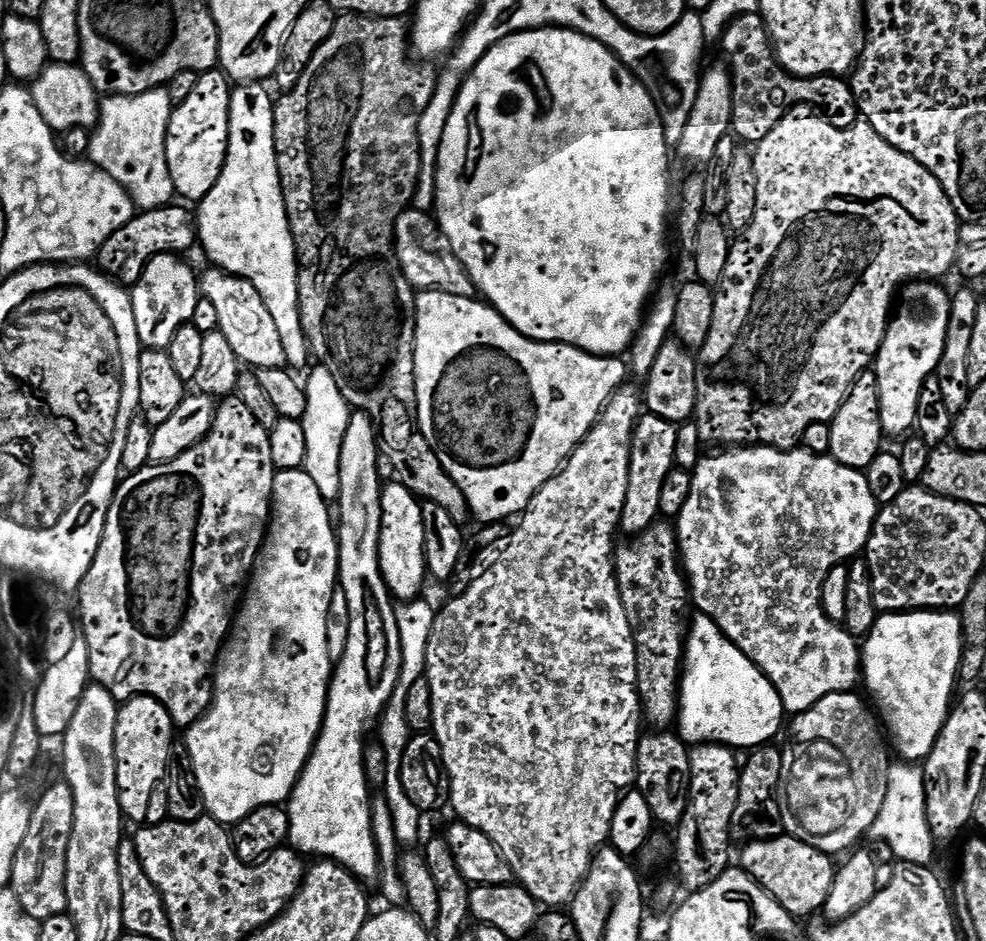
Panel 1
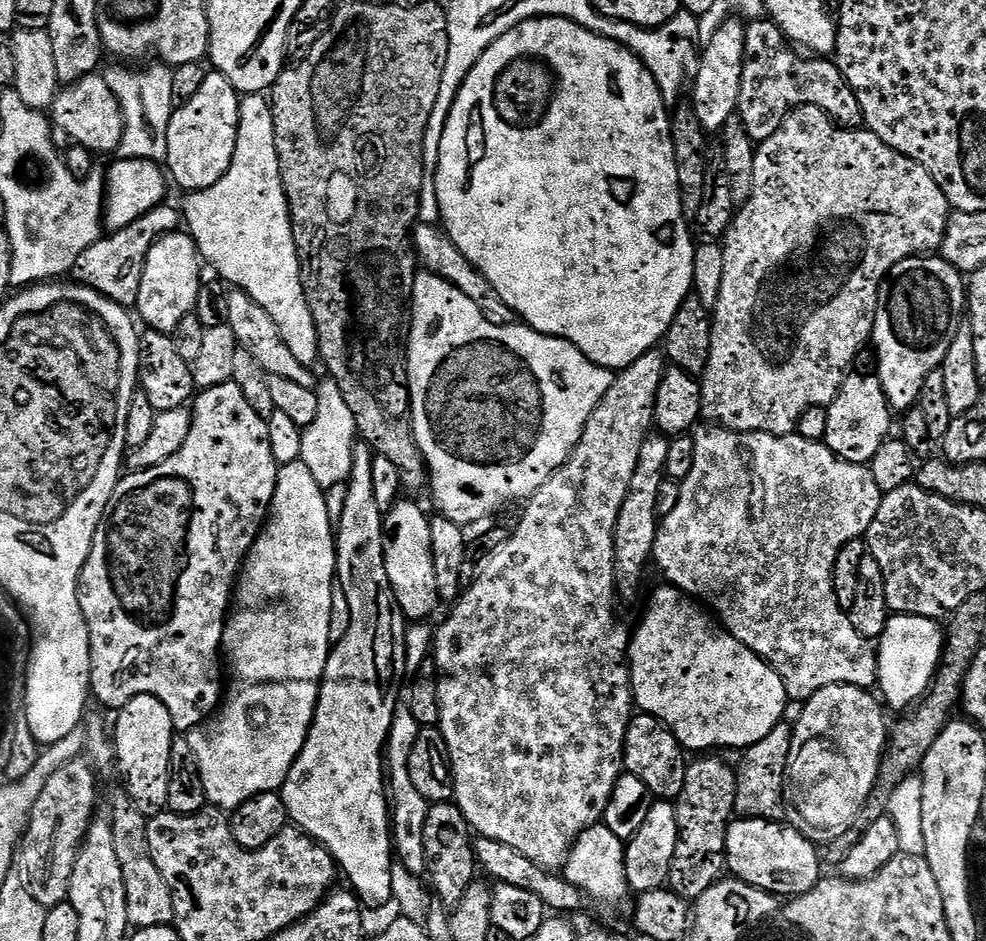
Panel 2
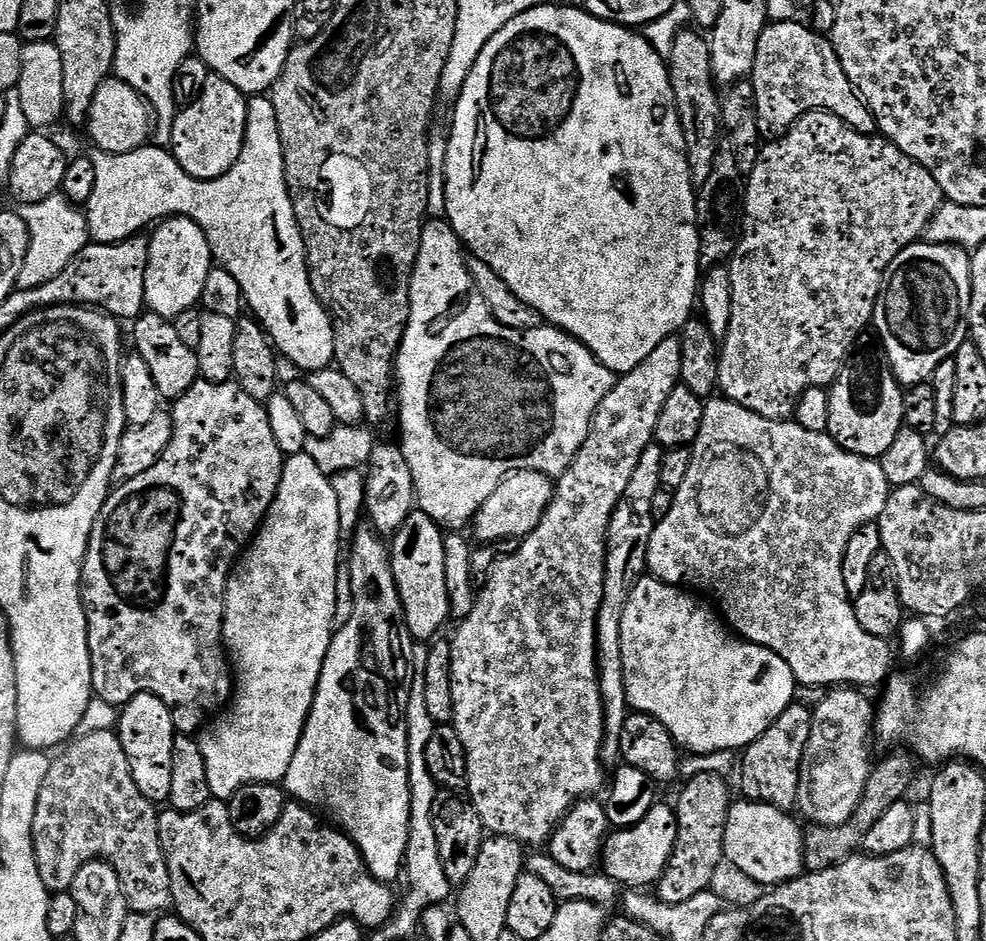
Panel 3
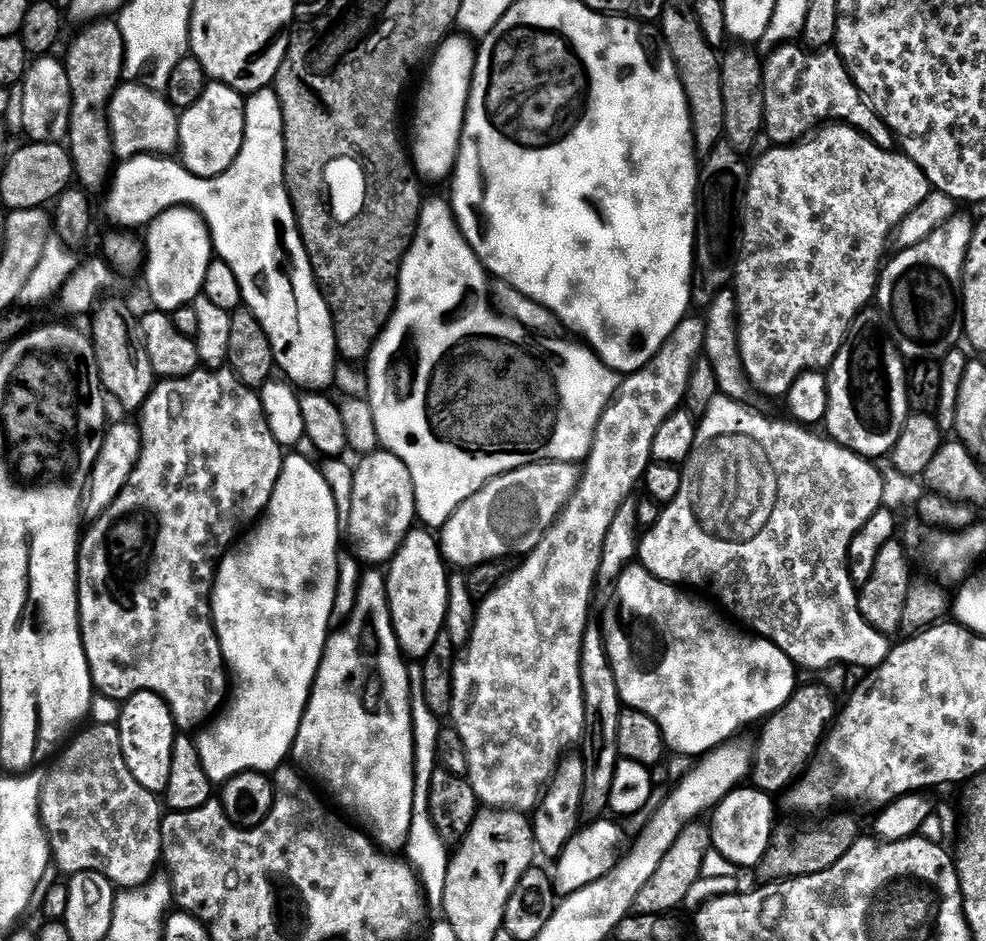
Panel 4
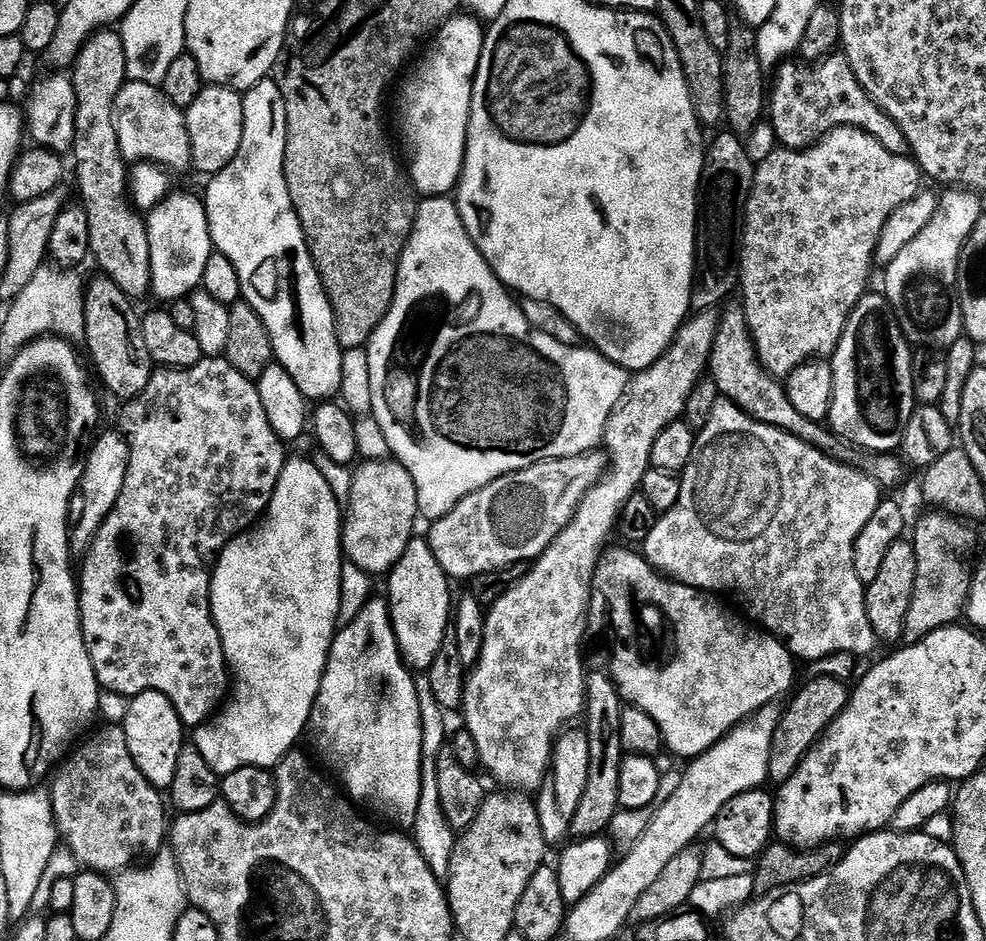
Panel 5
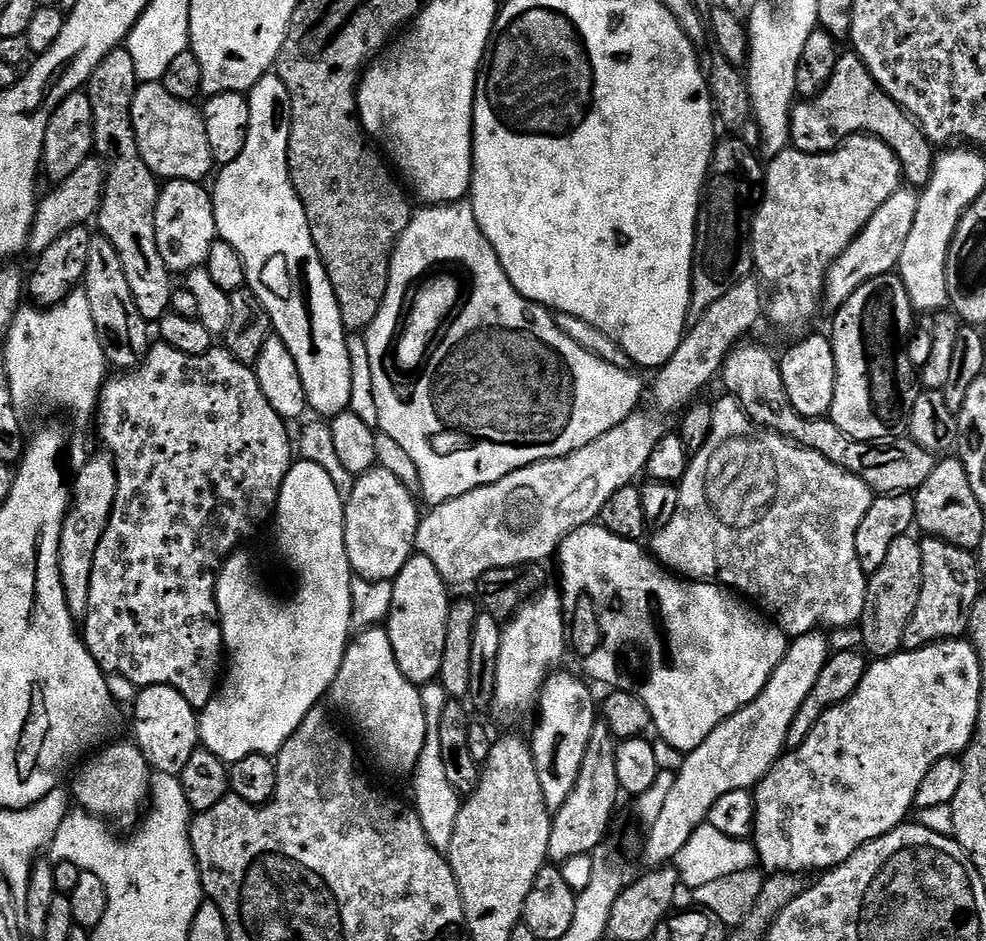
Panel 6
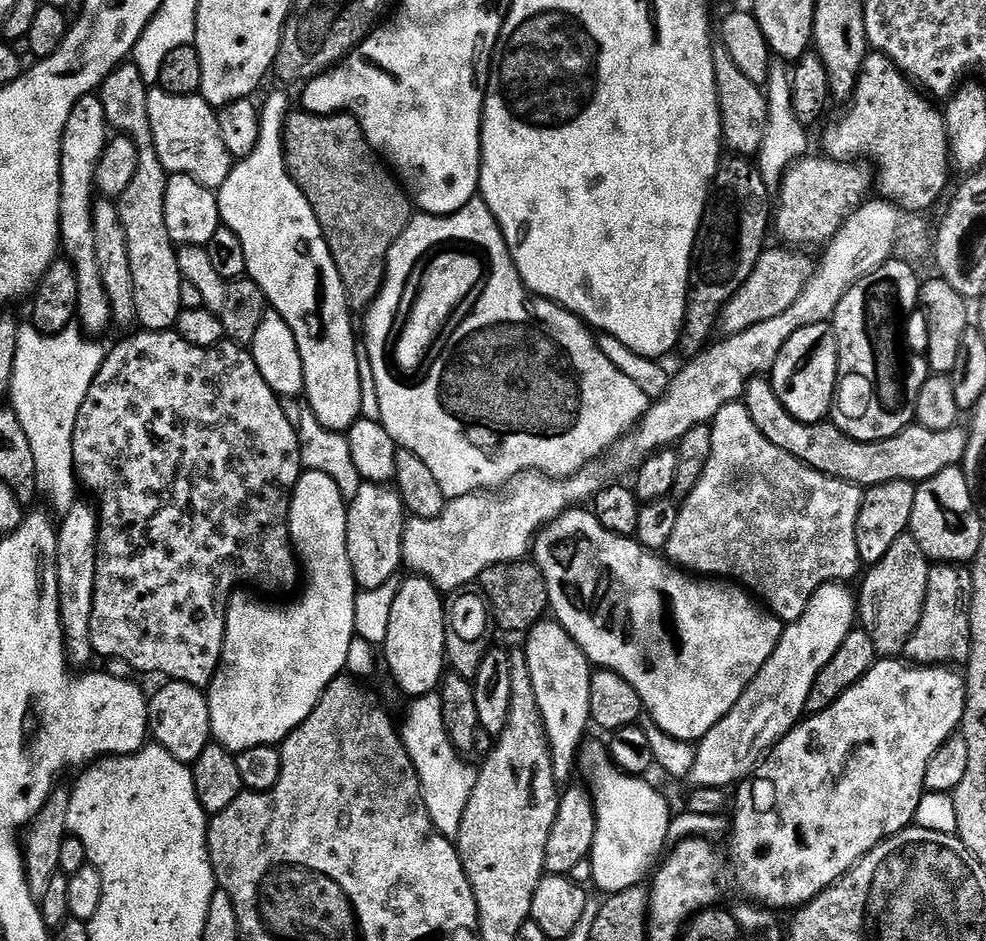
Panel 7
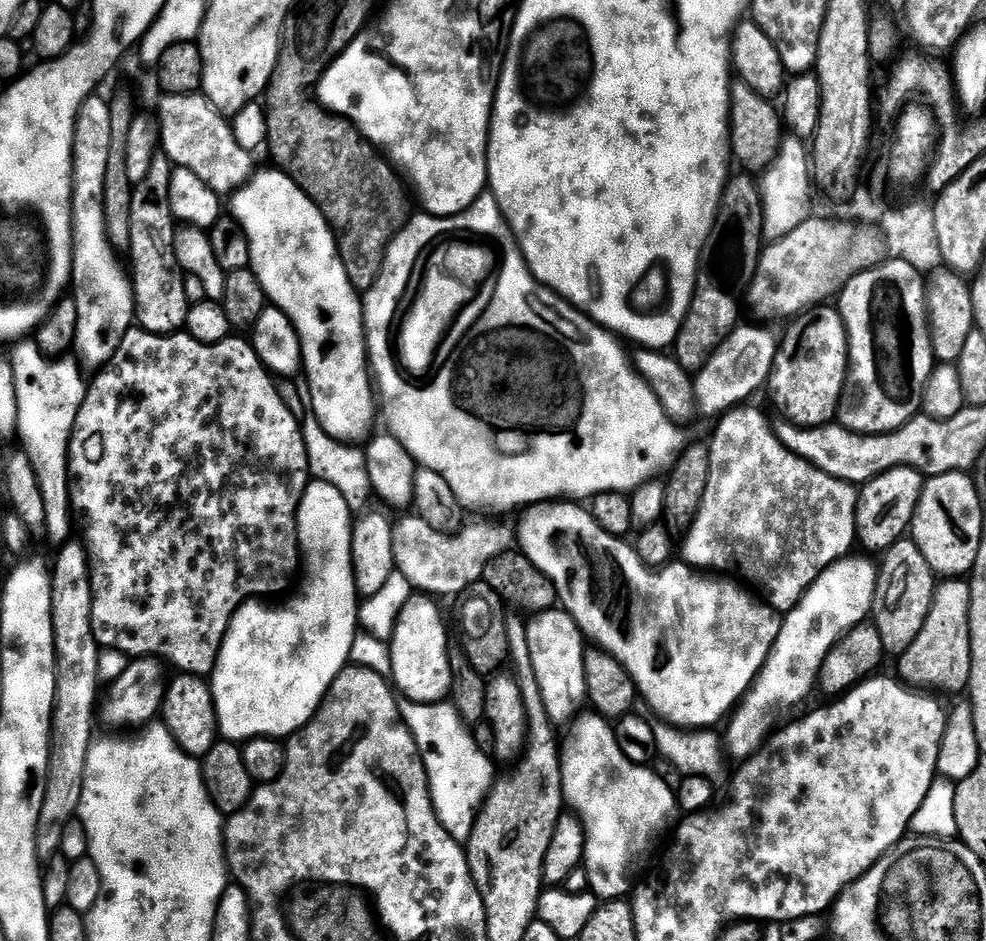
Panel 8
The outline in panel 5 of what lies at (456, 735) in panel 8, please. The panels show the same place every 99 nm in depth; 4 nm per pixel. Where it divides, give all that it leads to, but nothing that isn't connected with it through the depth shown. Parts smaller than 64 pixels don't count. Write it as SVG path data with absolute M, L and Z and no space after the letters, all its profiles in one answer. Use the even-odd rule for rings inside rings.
M426 674L415 677L416 693L418 694L420 717L423 719L423 788L420 791L418 814L412 825L414 843L420 848L420 853L426 858L427 864L438 878L445 877L448 872L450 858L455 848L456 834L449 826L448 820L442 812L441 799L438 793L437 756L444 748L444 734L446 728L444 719L446 714L438 706L437 699Z

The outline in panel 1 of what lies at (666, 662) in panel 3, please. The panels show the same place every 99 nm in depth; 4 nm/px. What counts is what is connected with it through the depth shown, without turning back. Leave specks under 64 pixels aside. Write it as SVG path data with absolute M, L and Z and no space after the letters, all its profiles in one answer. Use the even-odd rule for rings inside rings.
M703 614L693 615L690 623L686 628L686 639L684 641L684 662L682 665L682 679L678 684L680 694L680 702L678 705L678 735L685 744L695 746L698 744L723 744L725 748L733 750L755 750L761 746L767 745L780 732L780 727L784 724L786 713L782 706L782 698L778 696L778 690L774 690L774 686L770 682L770 678L764 676L764 671L761 670L754 662L750 662L750 658L746 658L746 654L742 654L742 650L738 650L738 646L734 646L734 642L730 642L730 638L726 638L726 634L711 618Z

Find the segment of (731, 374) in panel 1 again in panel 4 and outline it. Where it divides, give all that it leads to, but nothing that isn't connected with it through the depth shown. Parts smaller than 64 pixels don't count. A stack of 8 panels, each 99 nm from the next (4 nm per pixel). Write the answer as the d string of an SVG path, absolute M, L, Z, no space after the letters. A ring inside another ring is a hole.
M839 122L821 127L811 138L791 146L772 146L769 152L755 165L751 165L748 183L742 201L742 243L738 248L734 291L736 294L736 315L740 334L740 362L749 385L768 396L787 397L790 386L804 372L818 372L831 369L834 358L848 341L848 331L858 314L873 303L880 282L882 265L885 263L884 251L888 248L888 239L904 223L906 217L922 202L926 202L930 185L926 174L909 156L900 150L880 148L872 140L867 140L857 128L850 128Z

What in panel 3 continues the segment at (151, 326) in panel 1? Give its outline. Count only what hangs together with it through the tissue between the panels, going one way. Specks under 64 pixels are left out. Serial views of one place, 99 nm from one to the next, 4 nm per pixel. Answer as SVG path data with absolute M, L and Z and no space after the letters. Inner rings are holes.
M169 217L161 221L154 231L148 243L144 303L149 312L175 318L201 303L206 278L214 267L212 248L205 232L192 219Z

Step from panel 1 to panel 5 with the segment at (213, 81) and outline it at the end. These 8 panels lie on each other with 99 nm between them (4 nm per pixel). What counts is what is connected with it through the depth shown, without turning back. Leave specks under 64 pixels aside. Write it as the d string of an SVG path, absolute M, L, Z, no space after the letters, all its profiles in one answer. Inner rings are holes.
M205 86L186 110L188 133L192 135L195 171L221 172L238 154L244 137L244 97L237 89Z

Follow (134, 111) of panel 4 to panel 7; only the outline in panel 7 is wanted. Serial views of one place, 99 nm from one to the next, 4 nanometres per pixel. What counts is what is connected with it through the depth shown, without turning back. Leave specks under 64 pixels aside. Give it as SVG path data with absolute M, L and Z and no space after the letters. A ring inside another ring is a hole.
M156 86L148 93L148 113L150 114L150 130L154 134L154 150L158 150L158 158L162 166L170 174L188 175L196 179L202 187L218 190L232 173L234 161L226 150L226 142L222 142L222 130L217 109L205 102L203 96L175 96Z

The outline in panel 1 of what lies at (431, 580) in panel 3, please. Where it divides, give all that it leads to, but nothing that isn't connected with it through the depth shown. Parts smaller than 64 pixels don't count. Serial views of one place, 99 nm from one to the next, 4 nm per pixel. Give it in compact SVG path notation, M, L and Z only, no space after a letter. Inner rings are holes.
M395 482L384 484L382 526L380 527L380 569L388 591L397 601L411 601L421 595L428 567L424 557L422 503L406 486Z

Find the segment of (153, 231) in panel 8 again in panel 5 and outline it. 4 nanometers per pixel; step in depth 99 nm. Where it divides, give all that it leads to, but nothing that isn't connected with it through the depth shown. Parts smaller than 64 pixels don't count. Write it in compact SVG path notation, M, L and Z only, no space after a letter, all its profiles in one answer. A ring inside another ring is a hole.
M101 30L84 44L84 48L76 56L76 62L70 72L74 86L74 94L78 98L78 114L76 115L76 146L74 157L80 165L76 168L76 184L80 187L82 207L89 216L91 259L100 263L99 271L107 276L133 302L151 293L151 254L150 238L145 217L134 207L130 199L130 168L124 159L118 130L116 129L116 99L125 84L129 83L128 63L126 62L126 46L122 42L119 31Z

